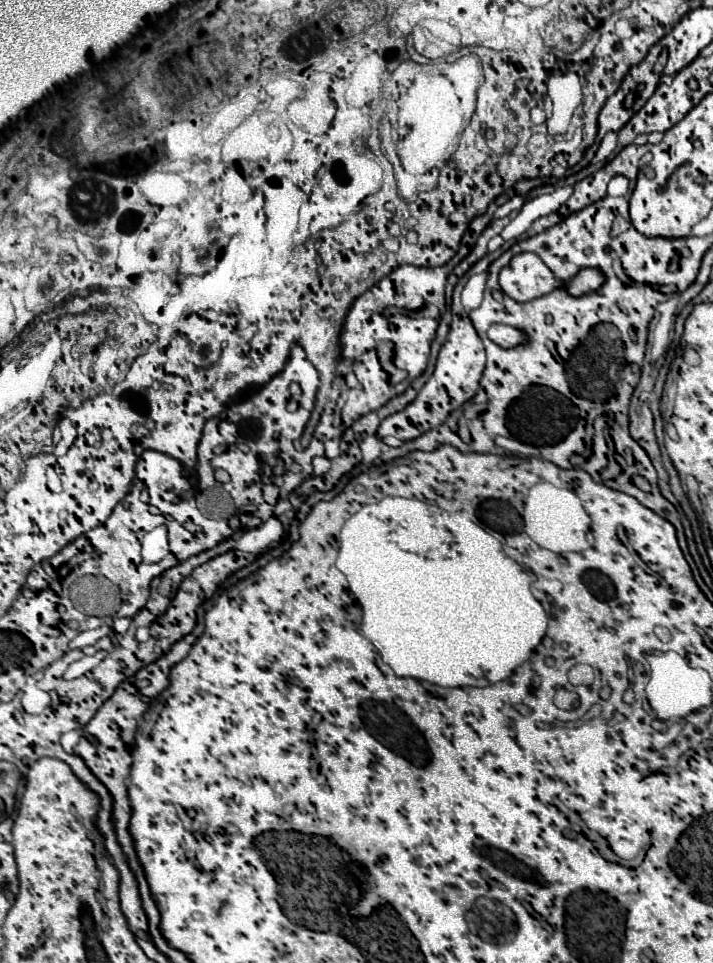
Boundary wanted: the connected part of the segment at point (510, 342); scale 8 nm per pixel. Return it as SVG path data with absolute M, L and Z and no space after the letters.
M493 324L487 330L487 336L491 342L495 342L501 348L517 348L521 344L527 344L527 334L521 328L507 326L507 324Z

